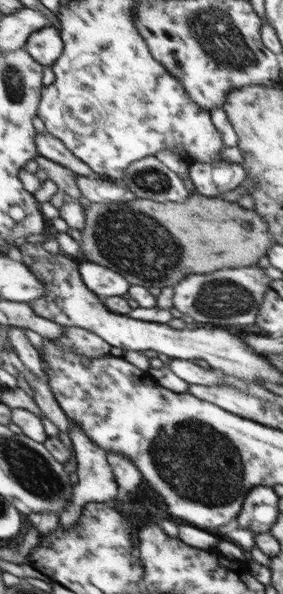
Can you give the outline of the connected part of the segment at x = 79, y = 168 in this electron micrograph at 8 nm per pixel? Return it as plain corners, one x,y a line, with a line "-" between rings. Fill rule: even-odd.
49,132
36,135
36,146
39,156
54,161
59,166
73,171
77,176
90,177
93,175
91,169
85,163
77,159
75,155
71,155
67,146

